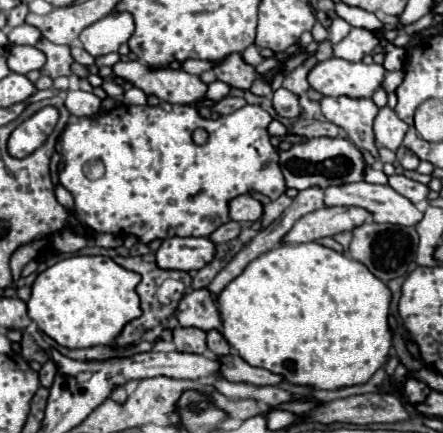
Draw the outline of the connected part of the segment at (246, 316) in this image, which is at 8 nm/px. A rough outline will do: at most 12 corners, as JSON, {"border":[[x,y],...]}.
{"border":[[318,243],[218,295],[222,335],[288,385],[364,385],[390,289]]}

